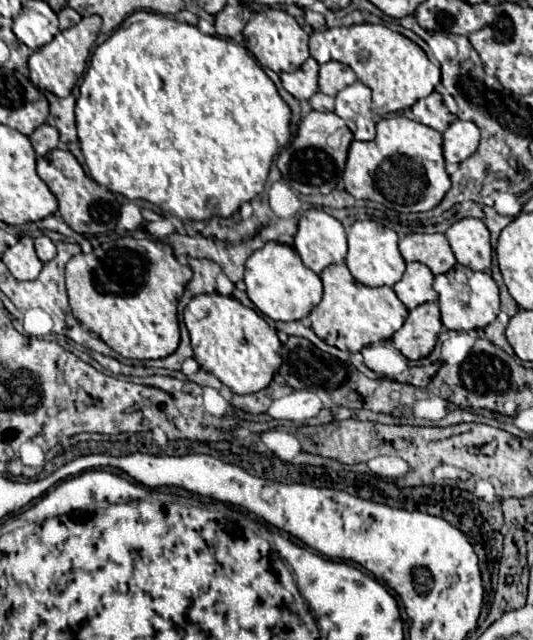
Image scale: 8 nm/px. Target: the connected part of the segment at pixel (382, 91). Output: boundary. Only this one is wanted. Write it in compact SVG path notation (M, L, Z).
M355 24L349 28L329 28L309 36L309 52L319 64L337 60L347 64L357 74L357 80L371 88L371 110L379 116L411 108L417 100L427 98L441 82L439 66L435 66L425 52L399 32L379 24Z

